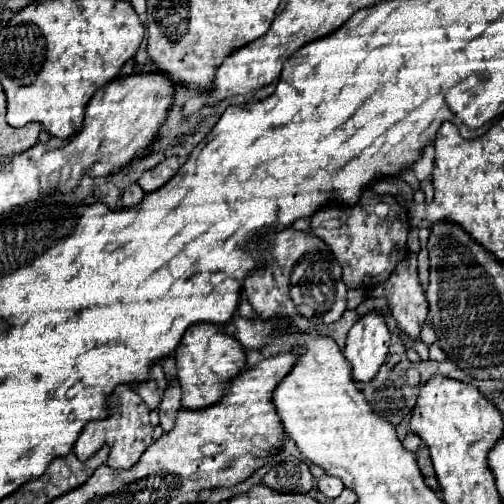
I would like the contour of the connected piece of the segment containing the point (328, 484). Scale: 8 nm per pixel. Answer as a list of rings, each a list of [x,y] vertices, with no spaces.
[[[324,476],[318,480],[318,488],[326,498],[336,498],[344,490],[344,484],[340,484],[340,478],[334,476]]]

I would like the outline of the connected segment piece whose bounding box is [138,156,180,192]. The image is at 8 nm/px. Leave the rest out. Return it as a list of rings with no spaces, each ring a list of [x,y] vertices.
[[[170,156],[170,158],[166,158],[164,162],[160,162],[158,166],[154,166],[152,170],[144,172],[142,178],[138,180],[138,184],[140,184],[140,188],[142,188],[144,192],[154,192],[154,190],[158,190],[162,184],[166,184],[166,182],[178,172],[178,168],[180,168],[178,158],[176,158],[176,156]]]

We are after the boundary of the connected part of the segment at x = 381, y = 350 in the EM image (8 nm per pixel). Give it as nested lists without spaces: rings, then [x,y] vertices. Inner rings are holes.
[[[382,312],[364,314],[348,332],[344,356],[352,364],[352,378],[368,382],[380,370],[390,346],[390,330]]]

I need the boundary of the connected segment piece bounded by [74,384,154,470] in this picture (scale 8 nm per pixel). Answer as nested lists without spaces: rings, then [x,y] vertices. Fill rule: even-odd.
[[[116,386],[114,392],[106,398],[106,408],[108,408],[108,416],[102,420],[90,420],[82,434],[78,436],[76,444],[74,444],[74,454],[80,460],[88,460],[102,444],[110,446],[110,456],[108,456],[108,466],[118,468],[118,470],[126,470],[130,466],[134,466],[142,452],[152,444],[152,430],[154,426],[150,424],[148,412],[150,408],[140,400],[140,396],[130,388],[130,386]]]

